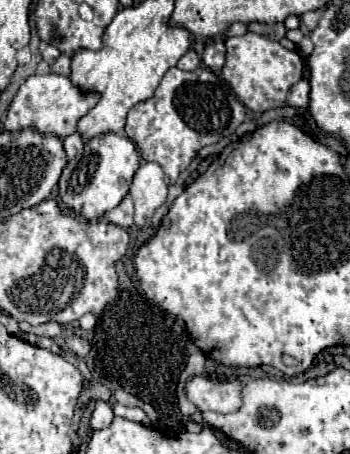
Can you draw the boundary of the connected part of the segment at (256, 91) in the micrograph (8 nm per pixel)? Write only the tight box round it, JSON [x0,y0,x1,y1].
[223,32,303,112]

